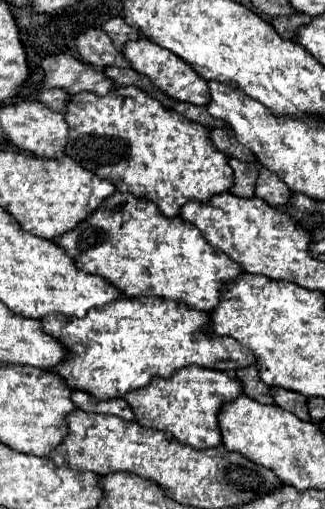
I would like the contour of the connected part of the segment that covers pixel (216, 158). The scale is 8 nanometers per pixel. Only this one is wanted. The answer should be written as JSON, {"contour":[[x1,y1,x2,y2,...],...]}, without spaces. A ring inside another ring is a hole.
{"contour":[[117,87,105,97,95,93,77,93,69,101,65,119,69,123,69,145,65,153,73,157,73,161,81,163,95,175,113,181,121,193,149,197,167,217,177,217,187,201,207,203,211,197,231,191,233,187,229,157,213,147,209,129,181,117,171,109,165,109,161,101,153,99,139,87]]}

